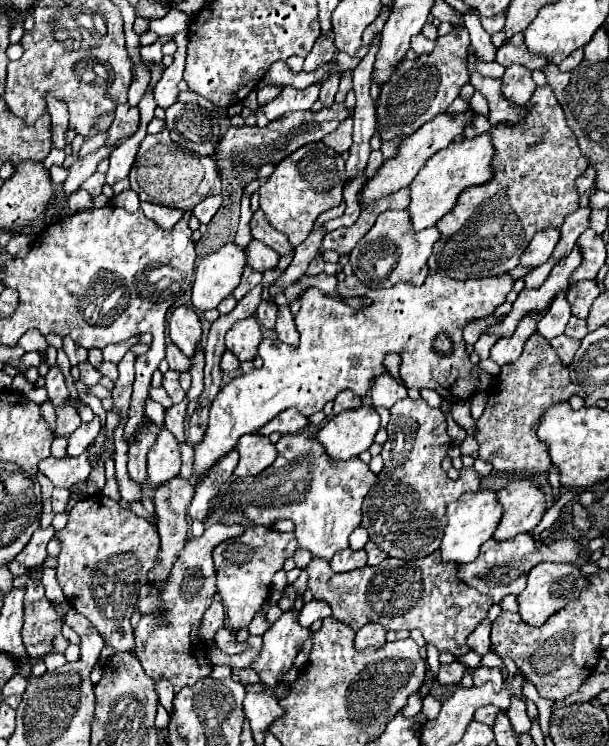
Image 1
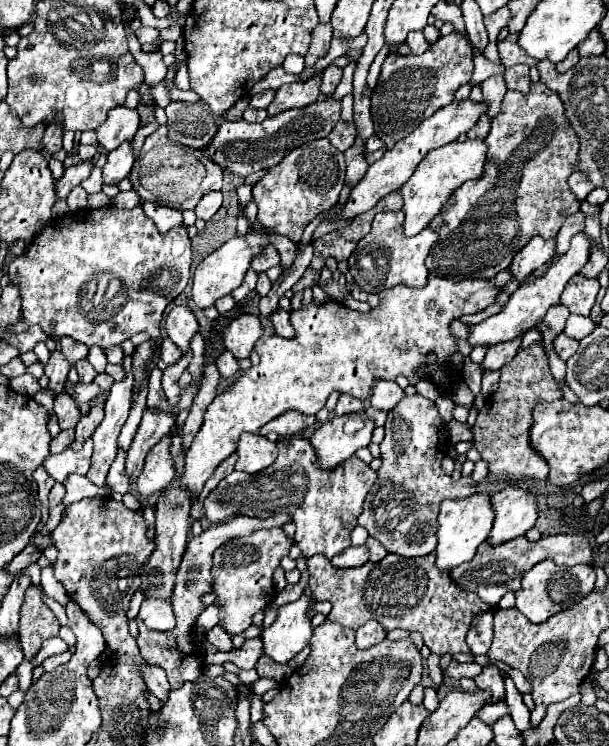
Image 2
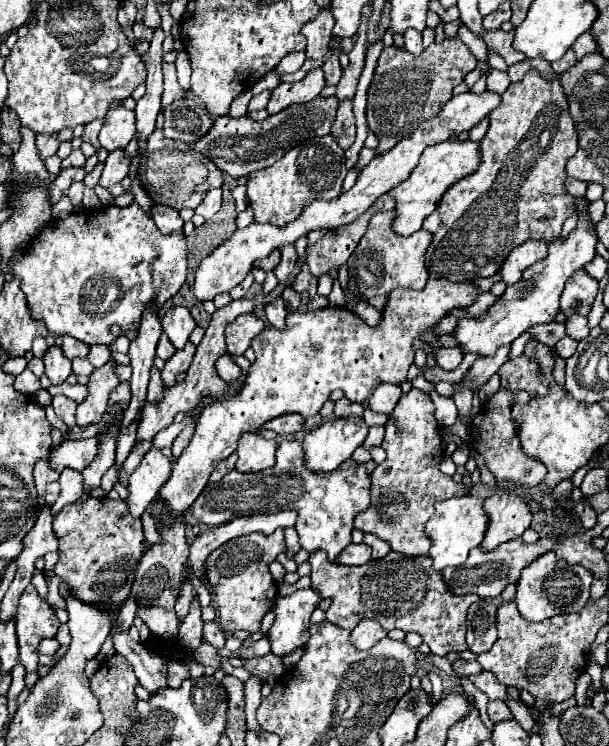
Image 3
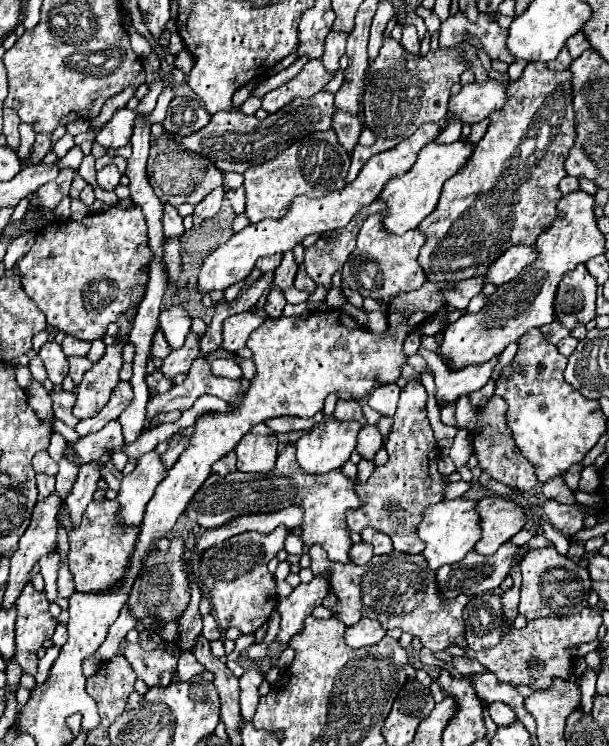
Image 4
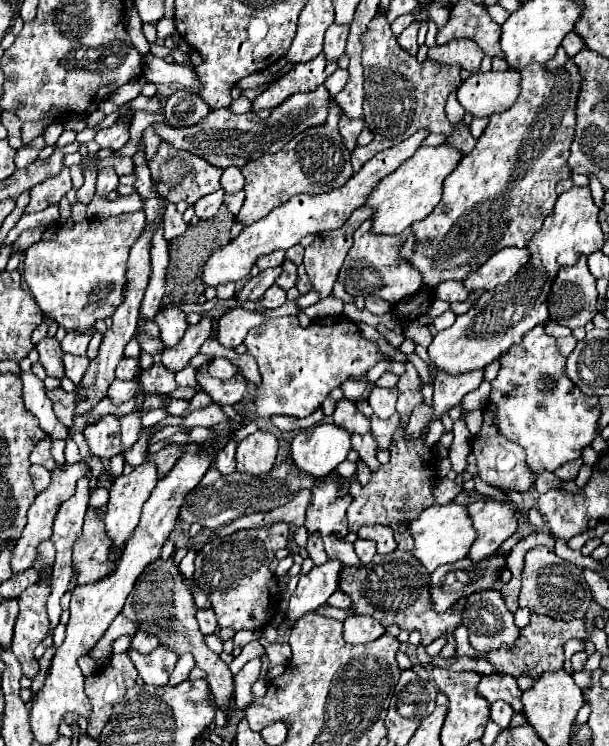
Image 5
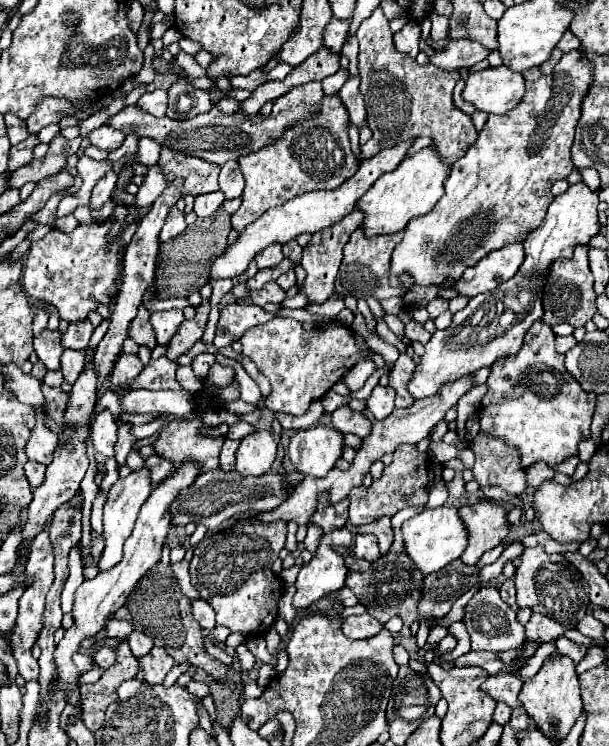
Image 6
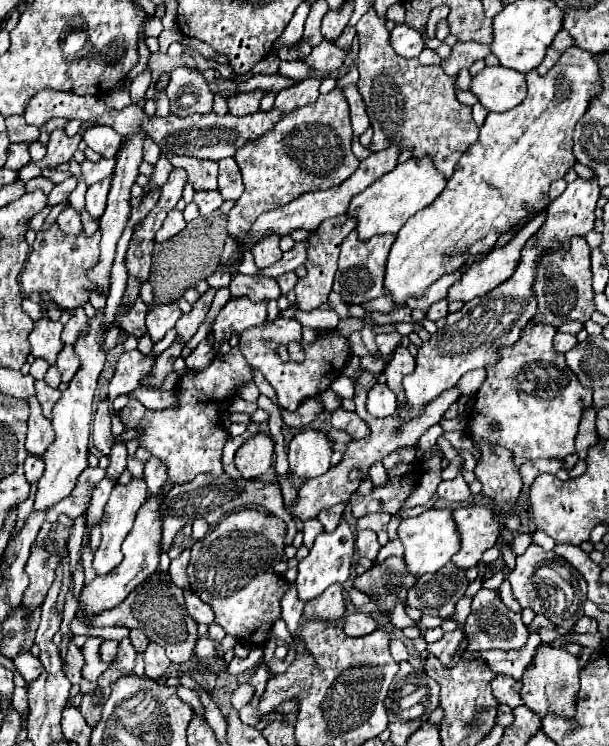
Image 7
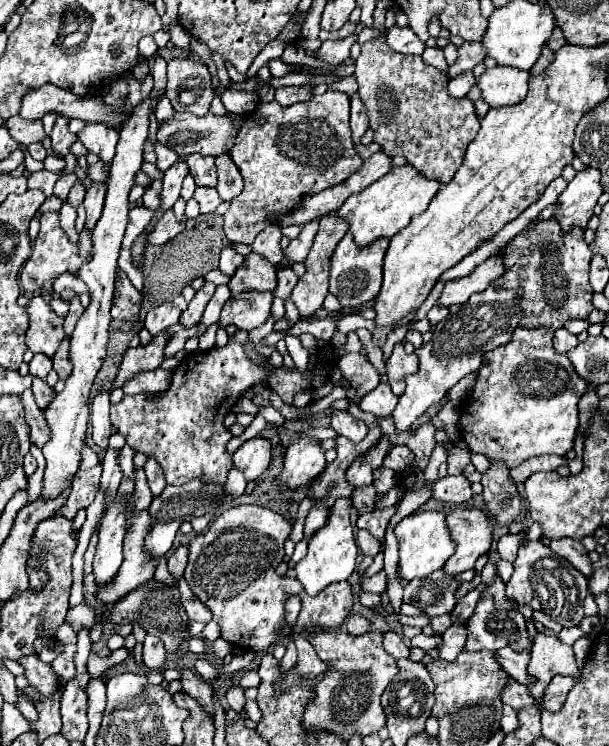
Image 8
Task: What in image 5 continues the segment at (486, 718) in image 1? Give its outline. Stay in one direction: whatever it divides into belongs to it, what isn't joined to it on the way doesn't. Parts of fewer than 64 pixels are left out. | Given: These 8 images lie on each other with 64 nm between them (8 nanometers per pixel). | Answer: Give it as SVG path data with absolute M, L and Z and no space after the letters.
M494 702L492 706L490 706L490 718L500 726L500 728L506 728L508 724L510 724L510 718L512 718L512 714L514 714L514 710L512 710L512 706L508 706L508 704L504 704L504 702Z

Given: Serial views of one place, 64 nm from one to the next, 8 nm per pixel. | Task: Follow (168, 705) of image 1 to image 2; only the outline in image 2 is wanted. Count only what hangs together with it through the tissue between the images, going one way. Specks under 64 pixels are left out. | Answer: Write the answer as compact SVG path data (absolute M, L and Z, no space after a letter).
M110 496L84 498L64 510L64 516L54 528L52 538L58 548L58 558L52 564L54 576L64 584L68 596L78 602L80 608L88 612L88 616L92 616L92 622L104 628L108 648L114 654L130 654L144 678L148 692L164 702L170 690L166 672L156 664L150 666L140 656L140 648L128 632L126 618L132 594L140 586L138 574L142 572L142 564L144 560L148 560L154 548L154 542L146 538L146 522L142 518L142 512L132 512L122 502L116 502Z

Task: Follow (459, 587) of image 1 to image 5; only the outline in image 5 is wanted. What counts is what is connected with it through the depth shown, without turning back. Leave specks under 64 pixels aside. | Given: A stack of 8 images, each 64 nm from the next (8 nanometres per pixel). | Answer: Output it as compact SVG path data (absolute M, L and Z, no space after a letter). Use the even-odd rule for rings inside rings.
M312 532L312 534L308 534L306 550L308 550L310 558L314 560L314 564L322 564L322 560L324 560L324 558L328 558L328 556L326 556L326 552L324 552L322 540L320 540L320 532ZM394 550L390 554L376 554L362 570L344 568L344 572L340 572L340 590L352 598L352 608L356 614L372 616L382 626L398 624L408 632L418 630L422 634L422 644L428 646L432 640L440 638L442 632L452 632L460 624L460 614L452 610L444 614L430 610L428 580L430 574L424 572L424 566L412 556L412 552Z

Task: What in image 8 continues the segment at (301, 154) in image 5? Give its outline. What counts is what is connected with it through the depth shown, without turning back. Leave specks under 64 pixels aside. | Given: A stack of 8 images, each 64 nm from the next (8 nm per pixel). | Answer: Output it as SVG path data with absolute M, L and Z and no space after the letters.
M326 90L322 96L314 95L307 102L292 106L280 106L276 100L258 102L258 108L248 116L236 136L236 144L230 148L230 158L234 160L244 178L242 194L230 202L230 208L224 214L224 232L230 242L252 244L254 236L270 224L270 216L284 216L288 212L294 212L306 196L336 186L344 182L350 174L358 172L358 168L362 166L362 158L354 150L348 118L350 98L344 92L334 90Z

